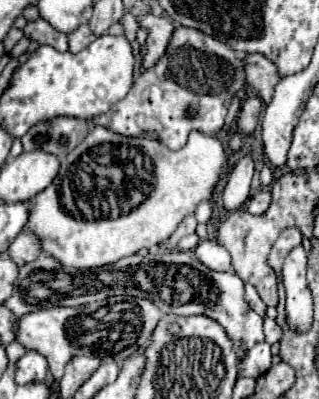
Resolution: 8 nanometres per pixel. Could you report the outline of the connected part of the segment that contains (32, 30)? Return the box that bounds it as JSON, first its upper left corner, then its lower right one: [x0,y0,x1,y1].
[24,20,68,52]

